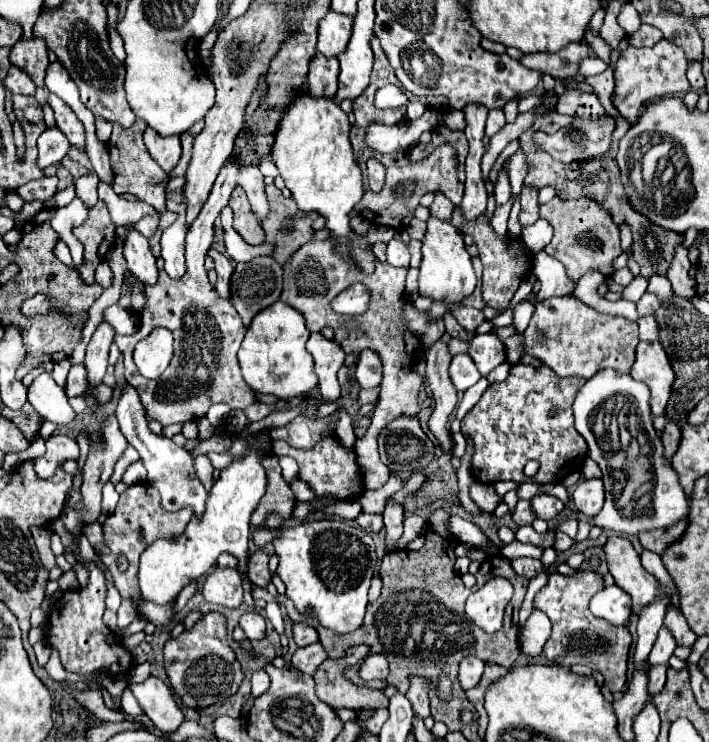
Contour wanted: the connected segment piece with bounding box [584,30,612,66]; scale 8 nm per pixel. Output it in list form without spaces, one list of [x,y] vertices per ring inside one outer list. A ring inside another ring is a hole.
[[[589,30],[584,36],[584,41],[593,49],[597,56],[608,66],[611,63],[611,48],[598,36],[593,35]]]

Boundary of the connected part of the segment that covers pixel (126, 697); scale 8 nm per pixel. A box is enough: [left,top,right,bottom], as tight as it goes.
[121,689,145,717]

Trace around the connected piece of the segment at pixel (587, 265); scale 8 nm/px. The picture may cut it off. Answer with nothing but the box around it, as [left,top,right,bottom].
[541,197,621,281]

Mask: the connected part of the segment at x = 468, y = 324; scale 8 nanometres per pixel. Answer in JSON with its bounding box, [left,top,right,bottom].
[449,305,485,333]

